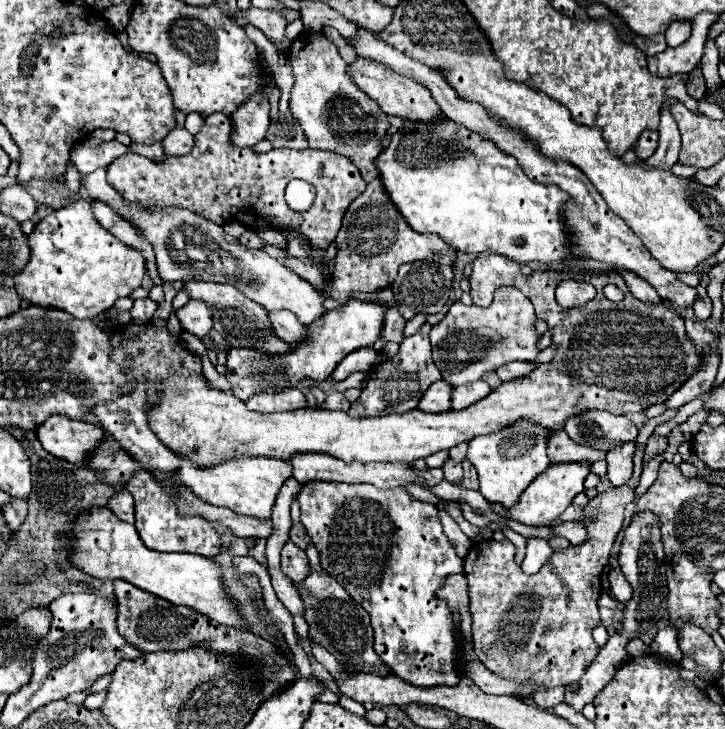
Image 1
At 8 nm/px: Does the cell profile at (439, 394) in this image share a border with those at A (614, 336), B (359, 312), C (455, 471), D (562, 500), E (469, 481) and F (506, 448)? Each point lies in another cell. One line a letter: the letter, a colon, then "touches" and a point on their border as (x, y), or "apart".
A: touches (431, 412)
B: apart
C: apart
D: apart
E: apart
F: apart

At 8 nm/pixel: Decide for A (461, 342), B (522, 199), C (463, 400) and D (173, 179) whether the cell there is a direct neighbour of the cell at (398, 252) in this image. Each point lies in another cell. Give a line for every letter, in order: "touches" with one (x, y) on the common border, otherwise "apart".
A: apart
B: touches (407, 222)
C: apart
D: touches (347, 209)

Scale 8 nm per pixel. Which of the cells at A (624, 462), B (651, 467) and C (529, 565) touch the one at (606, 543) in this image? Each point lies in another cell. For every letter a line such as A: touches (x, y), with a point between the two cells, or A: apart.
A: touches (632, 468)
B: touches (639, 479)
C: touches (539, 568)

